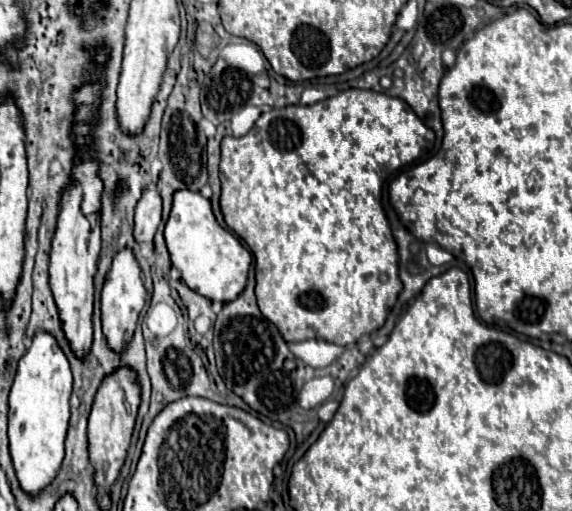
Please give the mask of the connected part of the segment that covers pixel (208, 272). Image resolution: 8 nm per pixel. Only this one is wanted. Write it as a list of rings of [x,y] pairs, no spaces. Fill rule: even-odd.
[[[180,189],[174,193],[164,239],[172,265],[180,271],[182,281],[210,301],[226,303],[230,299],[236,299],[242,293],[242,287],[246,287],[252,257],[230,231],[218,225],[210,201],[200,193],[190,189]]]

